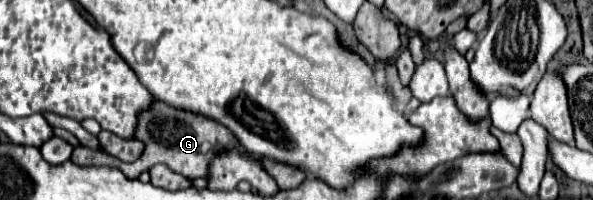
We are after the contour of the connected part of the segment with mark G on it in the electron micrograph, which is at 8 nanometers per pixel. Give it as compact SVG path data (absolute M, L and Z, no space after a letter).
M156 101L154 109L150 109L150 113L142 113L142 125L138 125L138 139L144 141L146 147L144 147L142 157L136 159L134 163L120 165L120 159L110 157L104 151L94 151L94 149L88 149L88 147L82 147L82 145L74 149L72 161L76 165L108 165L108 167L116 167L130 179L136 179L142 171L148 171L156 163L164 163L172 171L176 171L176 173L180 173L180 175L184 175L188 179L194 179L194 177L206 177L208 163L210 163L210 157L214 153L220 153L222 149L238 145L234 135L226 127L218 125L216 121L210 121L206 117L198 117L194 113L182 113L178 109L170 109L162 101Z

